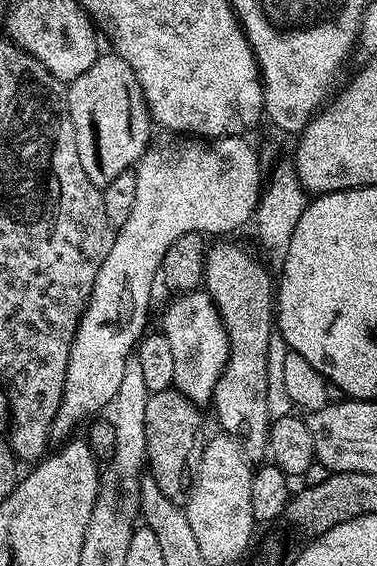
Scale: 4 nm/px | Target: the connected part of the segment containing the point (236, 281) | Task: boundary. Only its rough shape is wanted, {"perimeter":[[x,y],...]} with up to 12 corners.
{"perimeter":[[212,243],[202,287],[228,334],[210,403],[251,462],[273,419],[273,276]]}

